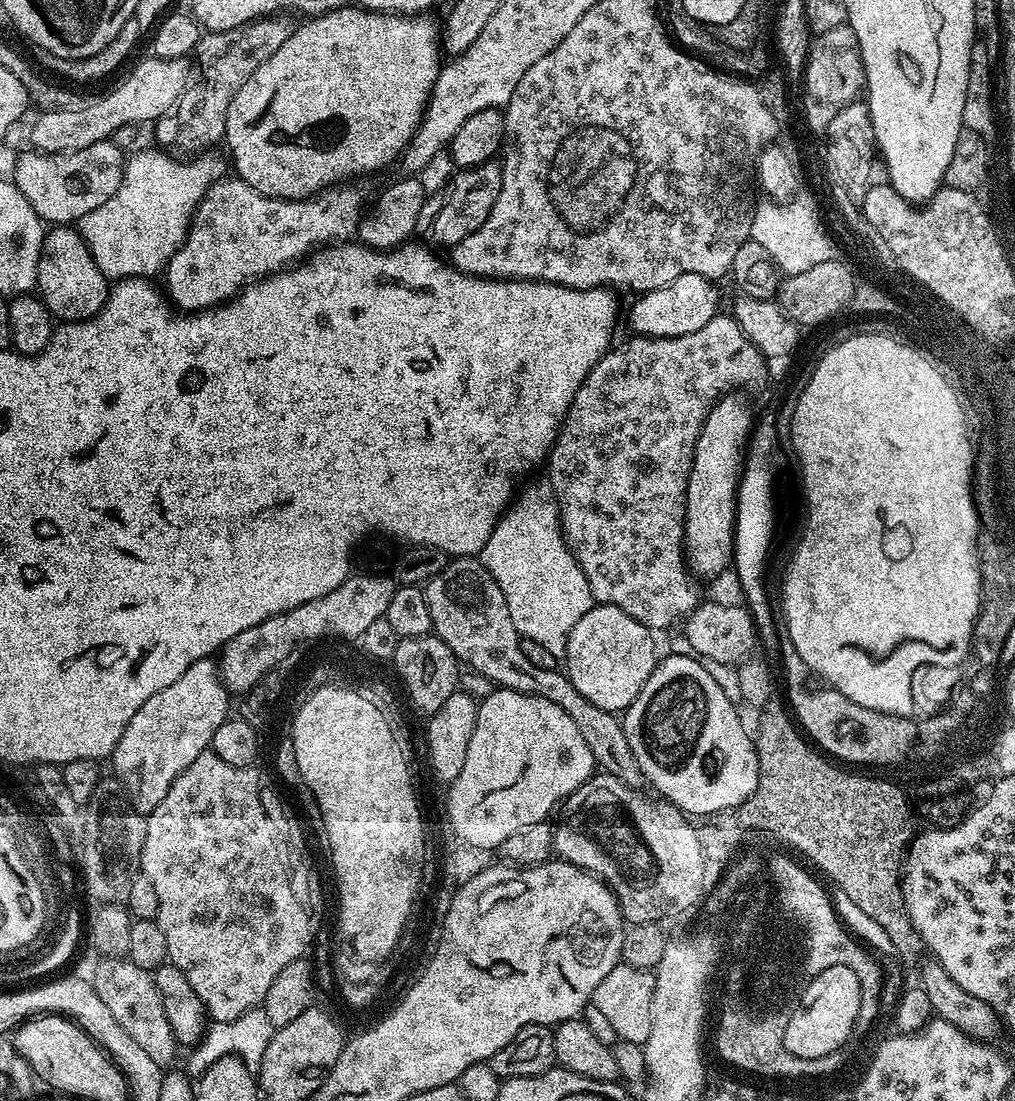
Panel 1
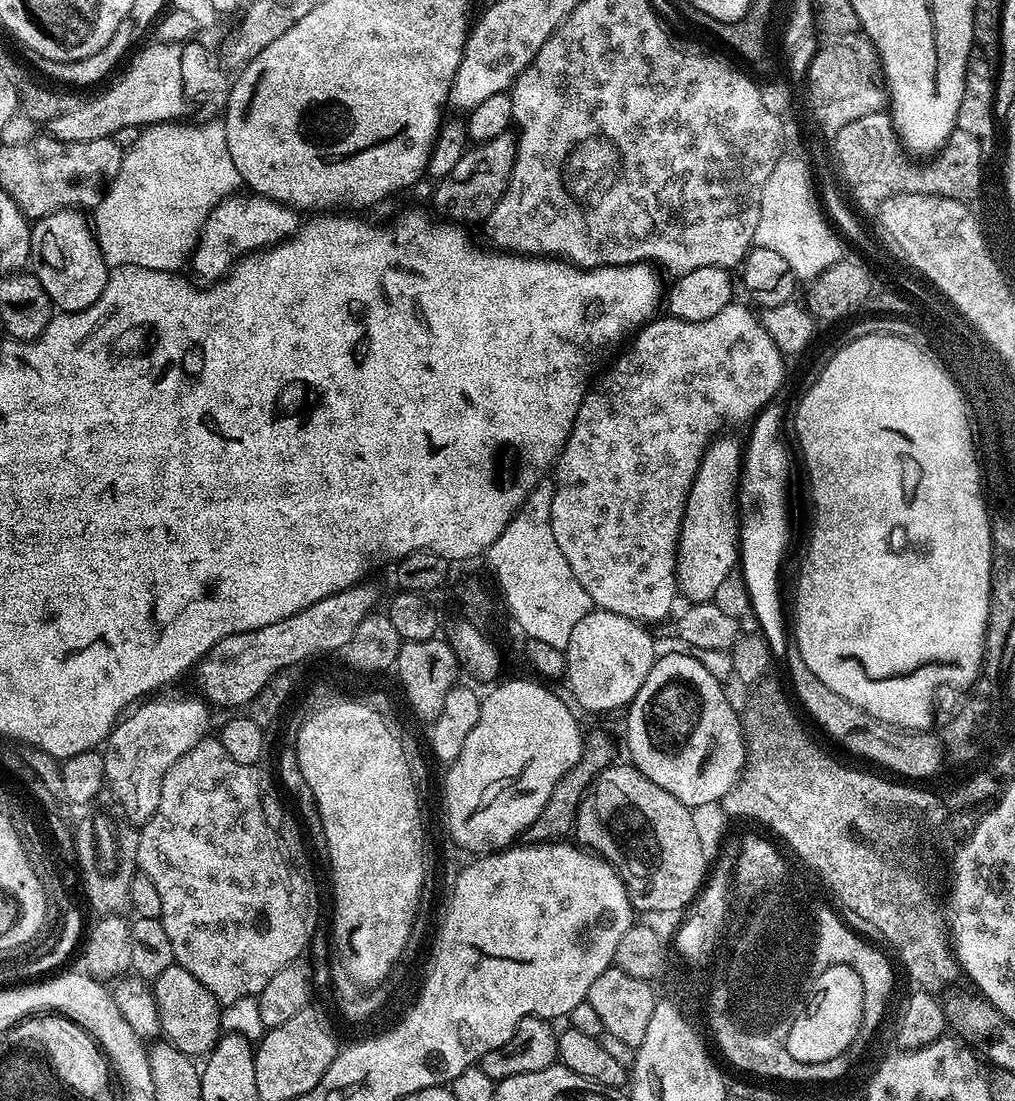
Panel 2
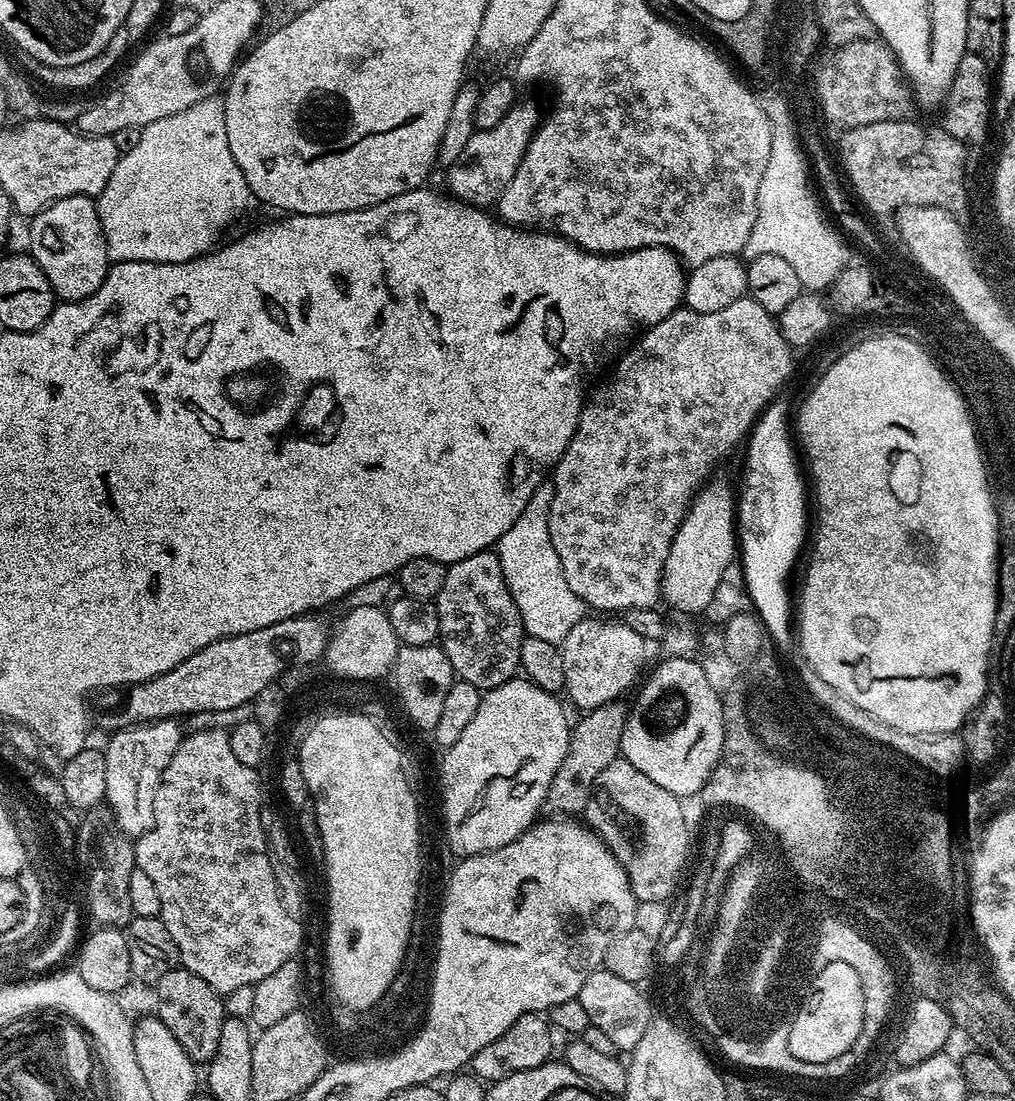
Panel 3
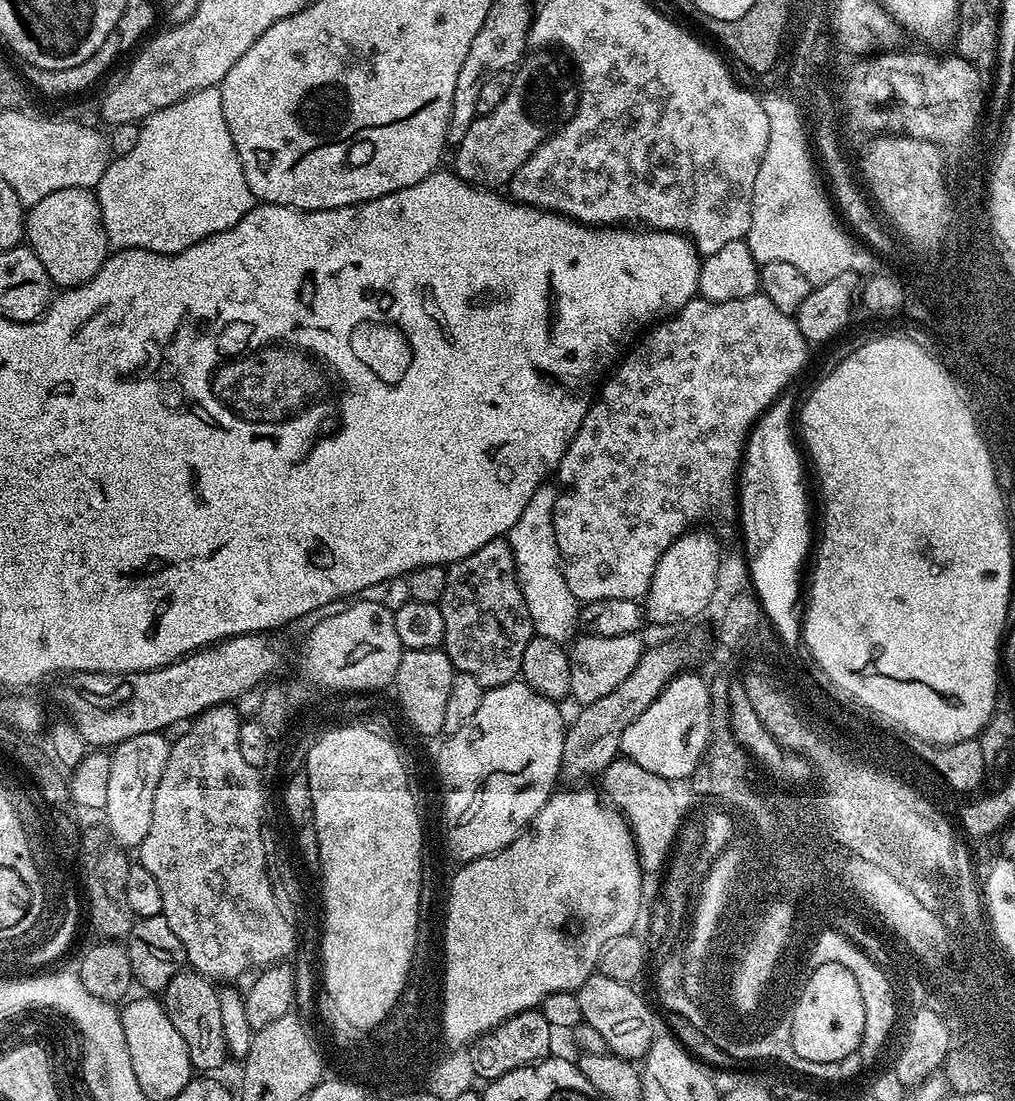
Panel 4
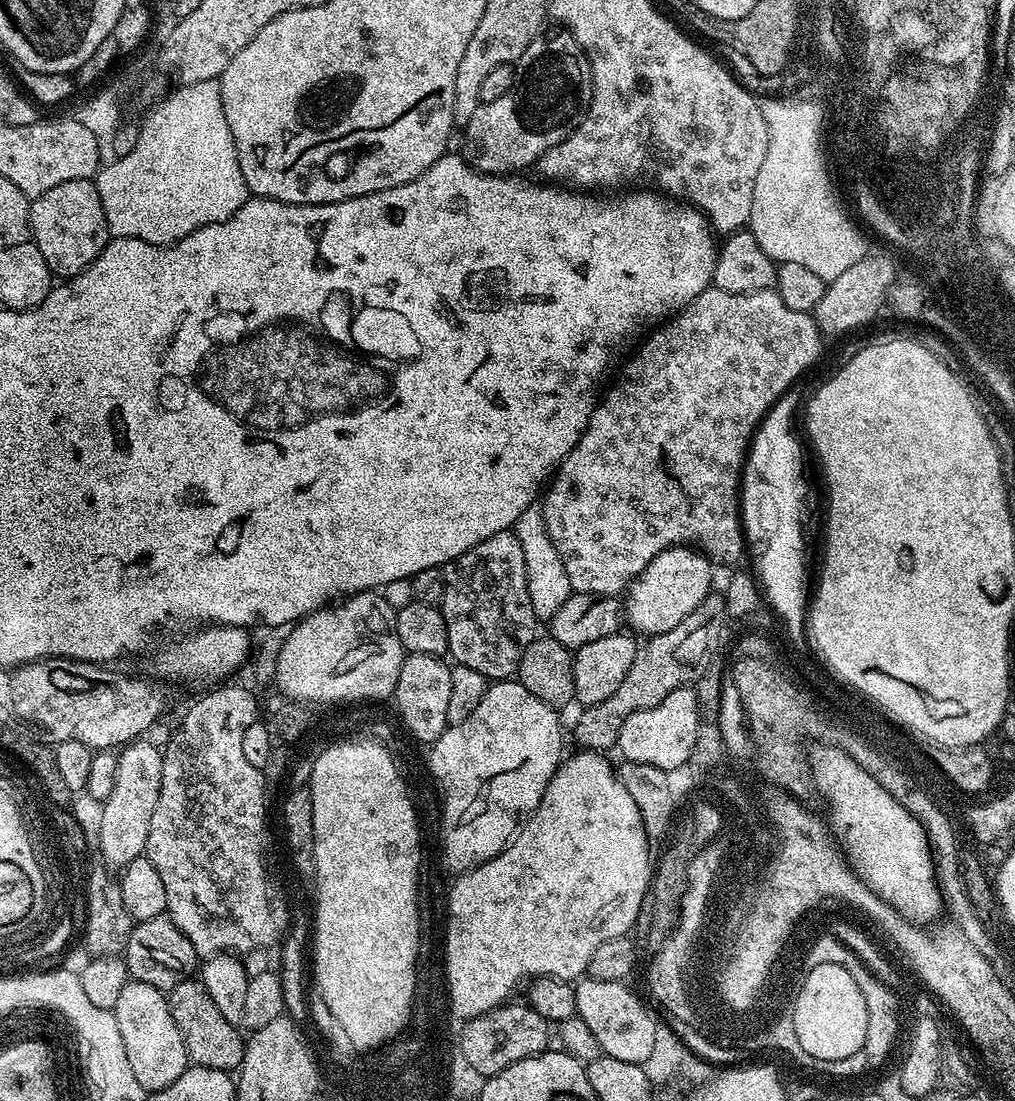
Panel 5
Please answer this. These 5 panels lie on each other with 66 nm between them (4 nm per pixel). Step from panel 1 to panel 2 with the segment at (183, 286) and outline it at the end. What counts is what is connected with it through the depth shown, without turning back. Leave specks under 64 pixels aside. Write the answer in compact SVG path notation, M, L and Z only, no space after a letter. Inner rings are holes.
M244 195L227 196L221 204L214 206L210 218L206 218L200 240L190 257L190 268L204 279L201 281L215 282L227 276L243 256L267 250L296 235L297 209L280 204L277 200L268 200L264 196Z

